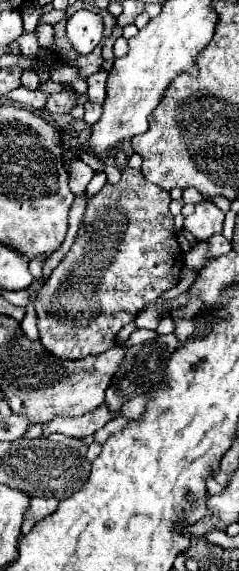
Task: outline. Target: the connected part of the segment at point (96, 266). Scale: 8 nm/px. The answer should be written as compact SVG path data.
M129 167L121 169L121 181L117 185L105 183L105 187L87 201L75 243L63 261L53 269L33 303L39 337L49 353L65 359L81 359L111 349L121 327L135 321L137 313L179 283L183 251L173 227L173 215L169 213L169 201L169 191L145 181L141 171Z

